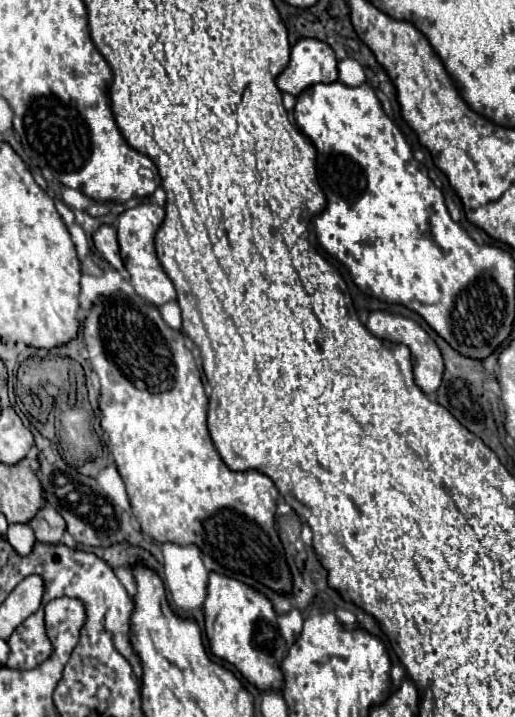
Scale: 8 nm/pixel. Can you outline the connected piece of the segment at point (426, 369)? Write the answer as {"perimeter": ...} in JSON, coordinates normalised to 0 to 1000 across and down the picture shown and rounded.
{"perimeter":[[[728,434],[717,439],[713,448],[713,459],[736,470],[736,473],[751,473],[759,478],[779,478],[790,481],[798,487],[798,501],[802,501],[802,520],[806,520],[806,534],[829,548],[829,551],[845,551],[849,543],[856,540],[856,529],[860,529],[860,498],[856,490],[849,487],[849,478],[802,448],[779,439],[759,439],[759,437],[740,437]]]}

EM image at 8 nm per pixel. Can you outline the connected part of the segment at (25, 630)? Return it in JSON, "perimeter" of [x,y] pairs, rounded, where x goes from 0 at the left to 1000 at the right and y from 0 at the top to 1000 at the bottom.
{"perimeter":[[[83,844],[25,880],[14,897],[21,902],[14,930],[21,933],[64,933],[103,911],[103,900],[87,883]]]}

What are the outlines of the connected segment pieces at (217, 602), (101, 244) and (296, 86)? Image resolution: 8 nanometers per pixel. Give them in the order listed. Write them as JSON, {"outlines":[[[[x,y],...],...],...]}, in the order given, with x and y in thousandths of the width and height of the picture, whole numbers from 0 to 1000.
{"outlines":[[[[410,799],[394,852],[398,852],[398,883],[406,891],[410,911],[456,927],[456,933],[503,964],[546,967],[550,961],[546,922],[557,916],[561,902],[542,883],[538,855],[530,852],[522,835],[507,827],[491,827],[491,821],[468,816],[456,808]]],[[[196,314],[181,325],[181,339],[196,350],[196,356],[216,367],[216,372],[239,375],[239,364],[231,358],[231,342],[227,342],[227,322],[223,322],[223,317]]],[[[592,54],[592,57],[577,57],[565,66],[565,82],[561,91],[553,96],[553,102],[546,102],[546,107],[538,107],[538,121],[550,130],[565,130],[569,135],[577,135],[584,127],[592,127],[600,119],[616,119],[616,116],[647,116],[654,113],[658,99],[654,99],[654,79],[647,74],[647,68],[639,63],[631,63],[627,57],[608,57],[608,54]]]]}

